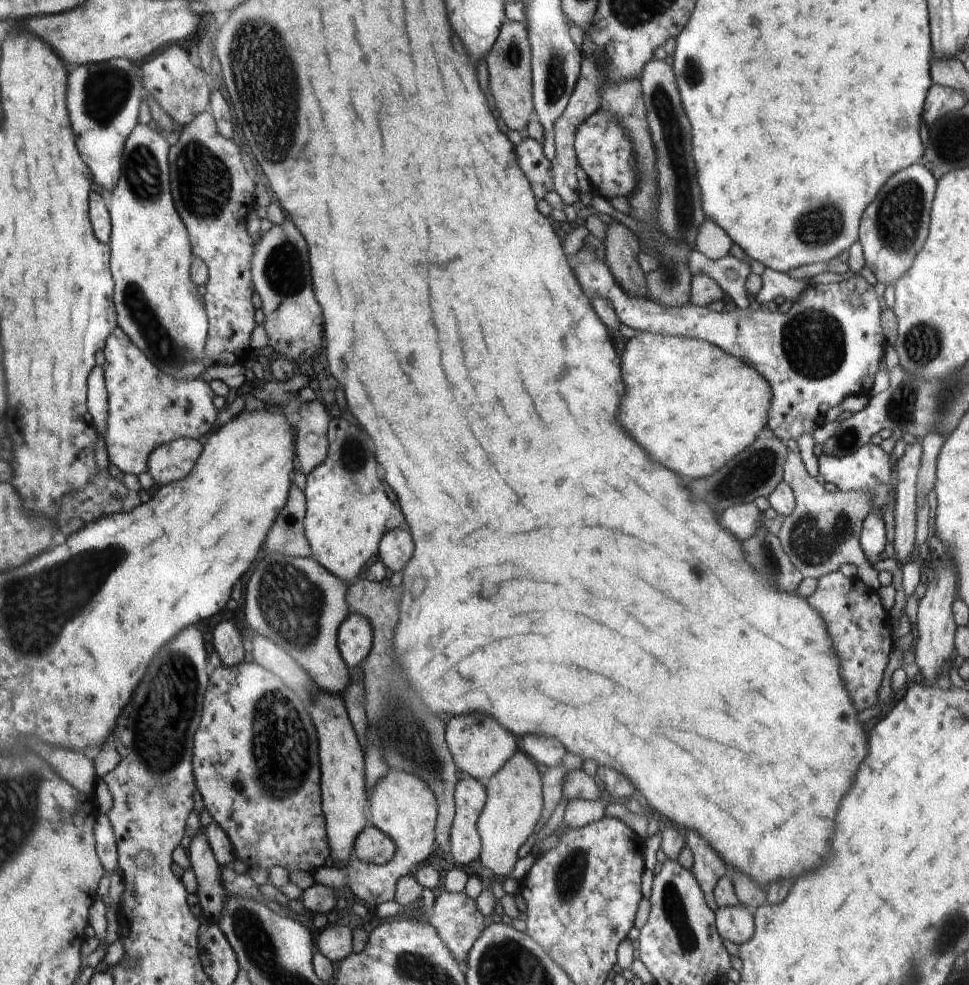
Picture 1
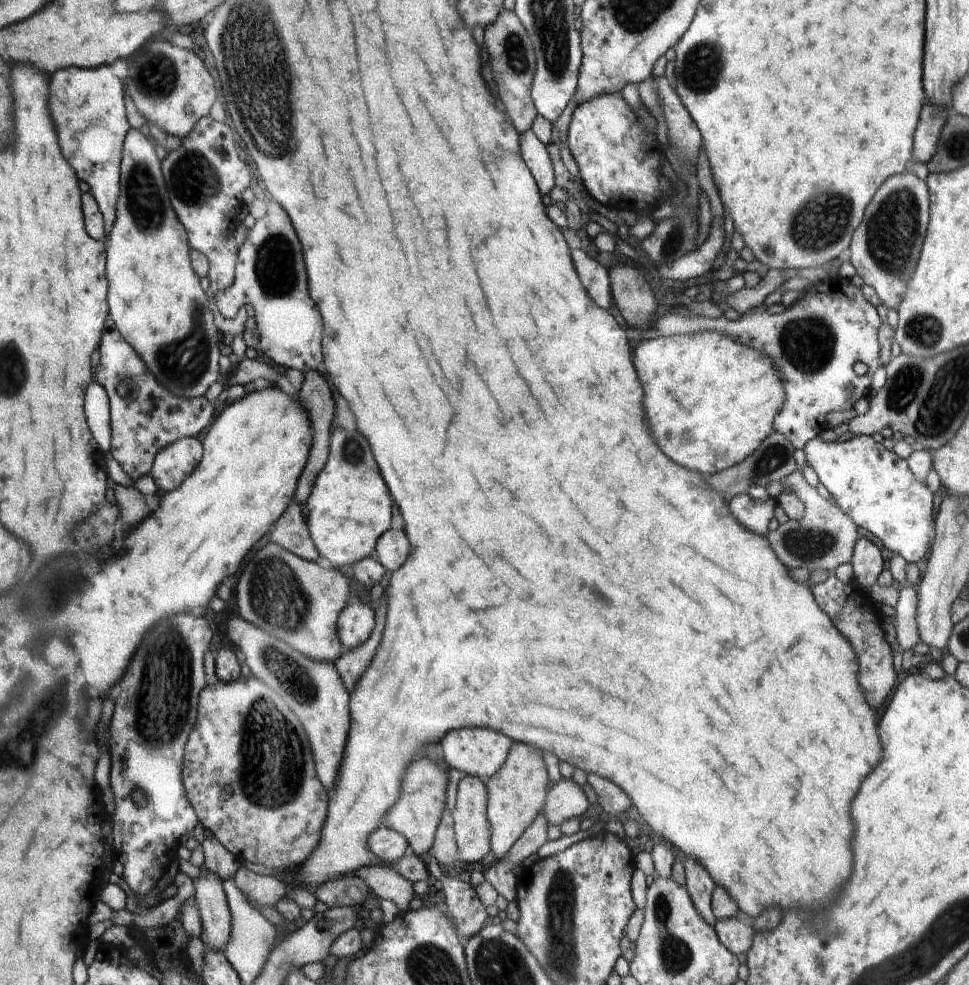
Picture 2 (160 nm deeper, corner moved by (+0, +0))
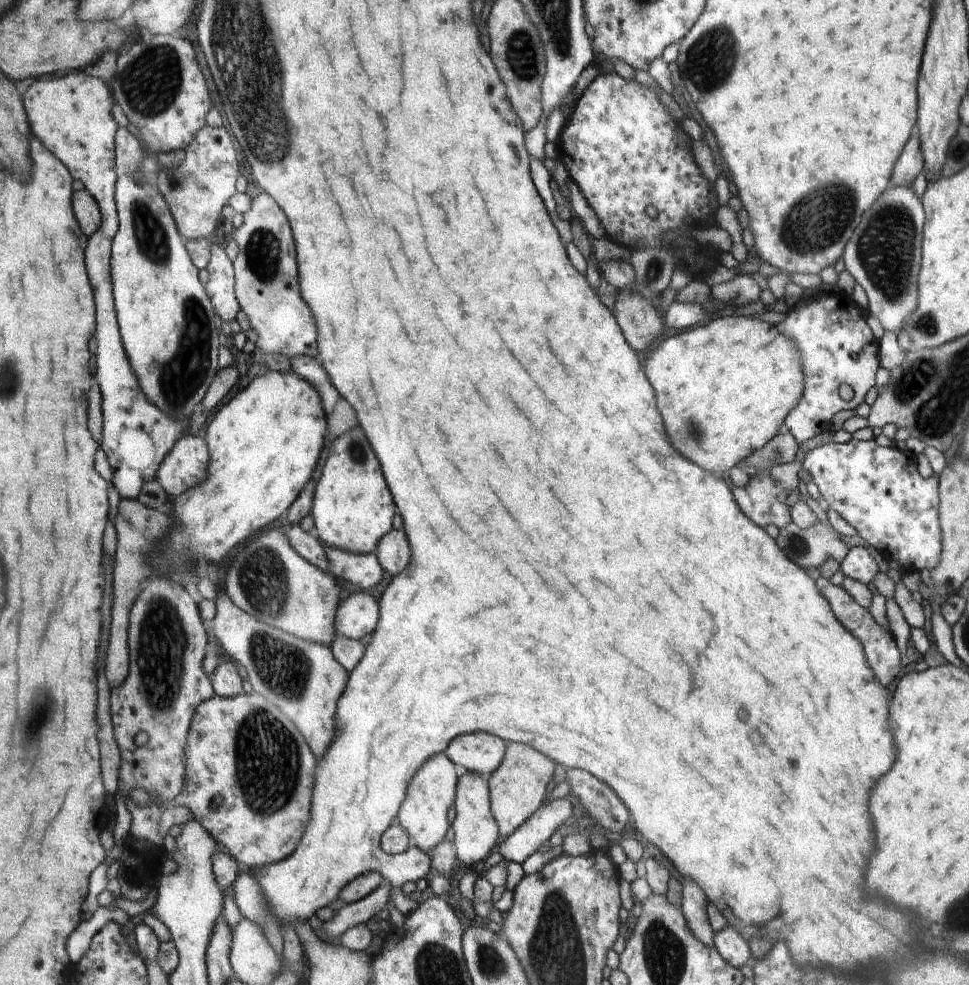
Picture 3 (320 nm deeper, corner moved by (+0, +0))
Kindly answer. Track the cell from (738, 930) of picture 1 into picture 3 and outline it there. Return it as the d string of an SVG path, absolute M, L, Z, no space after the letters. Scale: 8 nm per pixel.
M730 925L720 932L716 932L713 946L721 954L721 957L732 964L734 968L740 969L744 964L750 965L753 961L748 940Z

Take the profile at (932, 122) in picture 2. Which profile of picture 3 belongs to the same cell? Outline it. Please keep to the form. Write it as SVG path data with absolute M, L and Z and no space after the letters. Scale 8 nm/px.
M916 126L904 145L890 177L890 186L910 187L923 170L922 153L917 141Z

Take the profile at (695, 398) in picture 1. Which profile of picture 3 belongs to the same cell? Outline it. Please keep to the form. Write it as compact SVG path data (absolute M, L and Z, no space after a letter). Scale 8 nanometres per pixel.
M750 315L718 318L705 326L698 326L693 330L670 336L650 354L650 358L646 360L645 371L650 382L653 383L654 390L657 390L658 410L662 410L662 418L666 418L666 430L670 430L670 442L674 442L674 446L678 446L678 450L682 450L686 458L690 458L692 462L698 462L698 466L715 475L722 475L730 471L733 466L739 466L751 453L773 440L778 434L778 428L784 424L784 418L789 416L804 396L805 373L797 343L778 330L776 325Z

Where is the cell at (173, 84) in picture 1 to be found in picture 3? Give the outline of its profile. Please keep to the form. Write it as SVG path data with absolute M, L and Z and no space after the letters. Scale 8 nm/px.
M149 35L121 54L110 86L115 102L157 154L188 150L198 133L208 125L210 111L214 108L194 44L174 35Z

